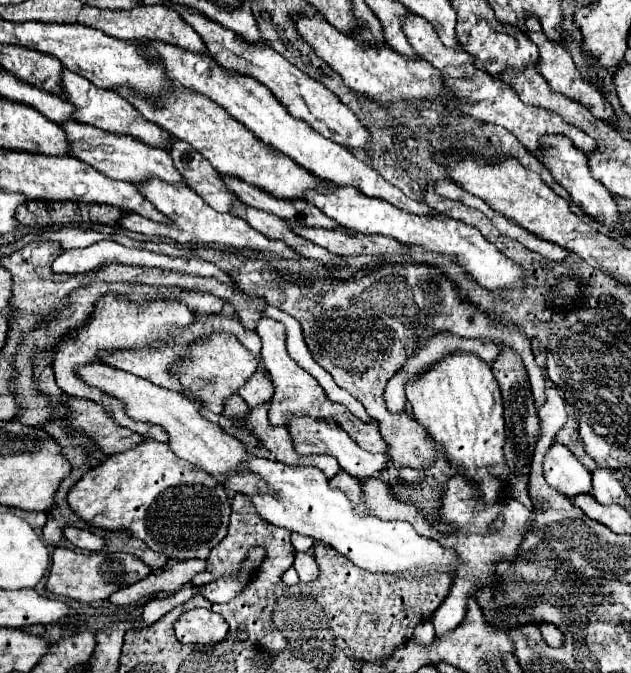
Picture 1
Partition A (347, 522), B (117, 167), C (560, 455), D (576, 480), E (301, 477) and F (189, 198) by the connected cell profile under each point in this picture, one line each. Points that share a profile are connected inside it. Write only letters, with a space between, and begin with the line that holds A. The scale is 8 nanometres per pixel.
A E
B
C D
F

